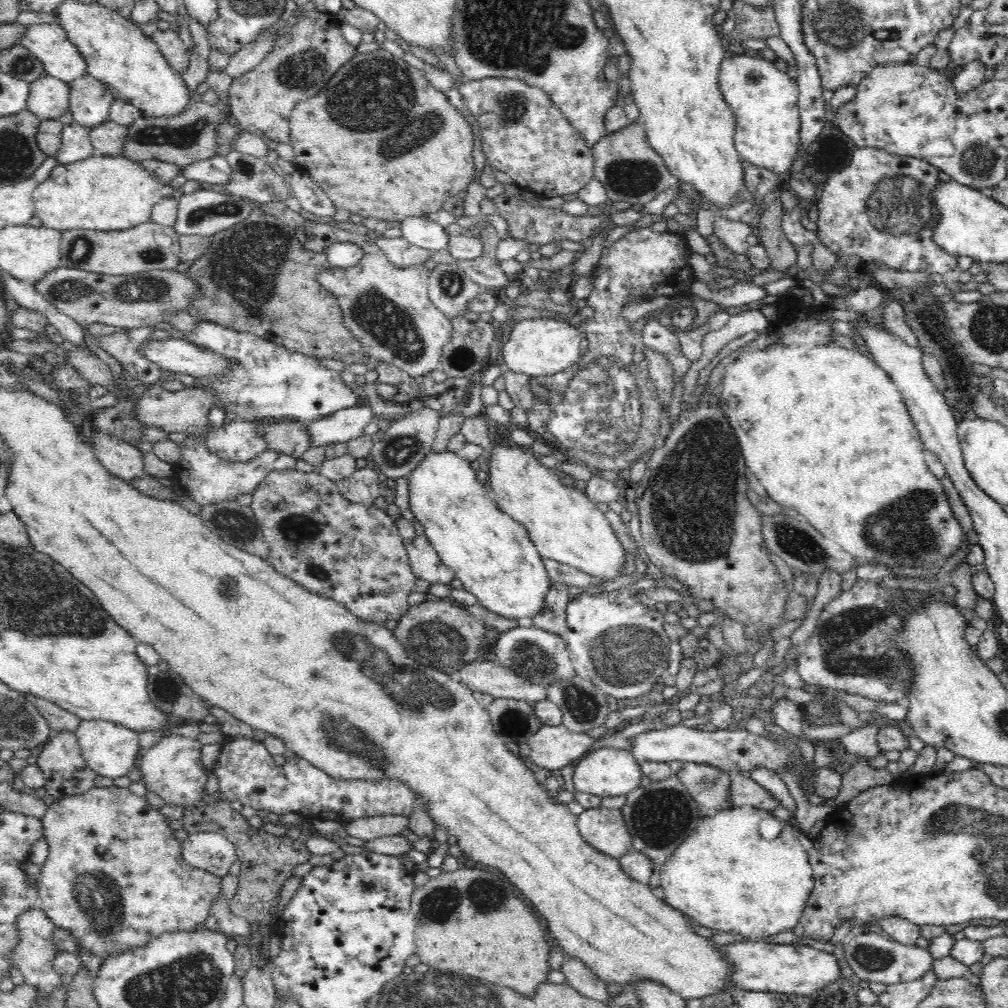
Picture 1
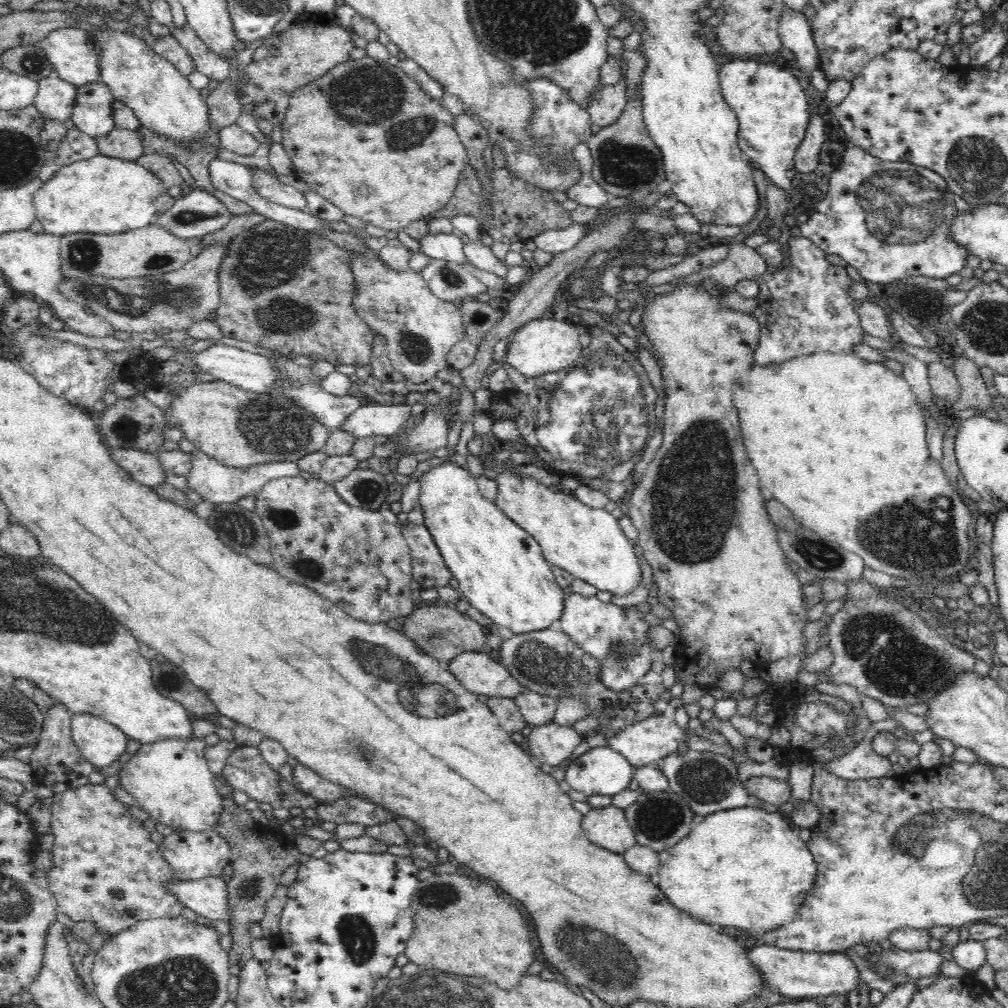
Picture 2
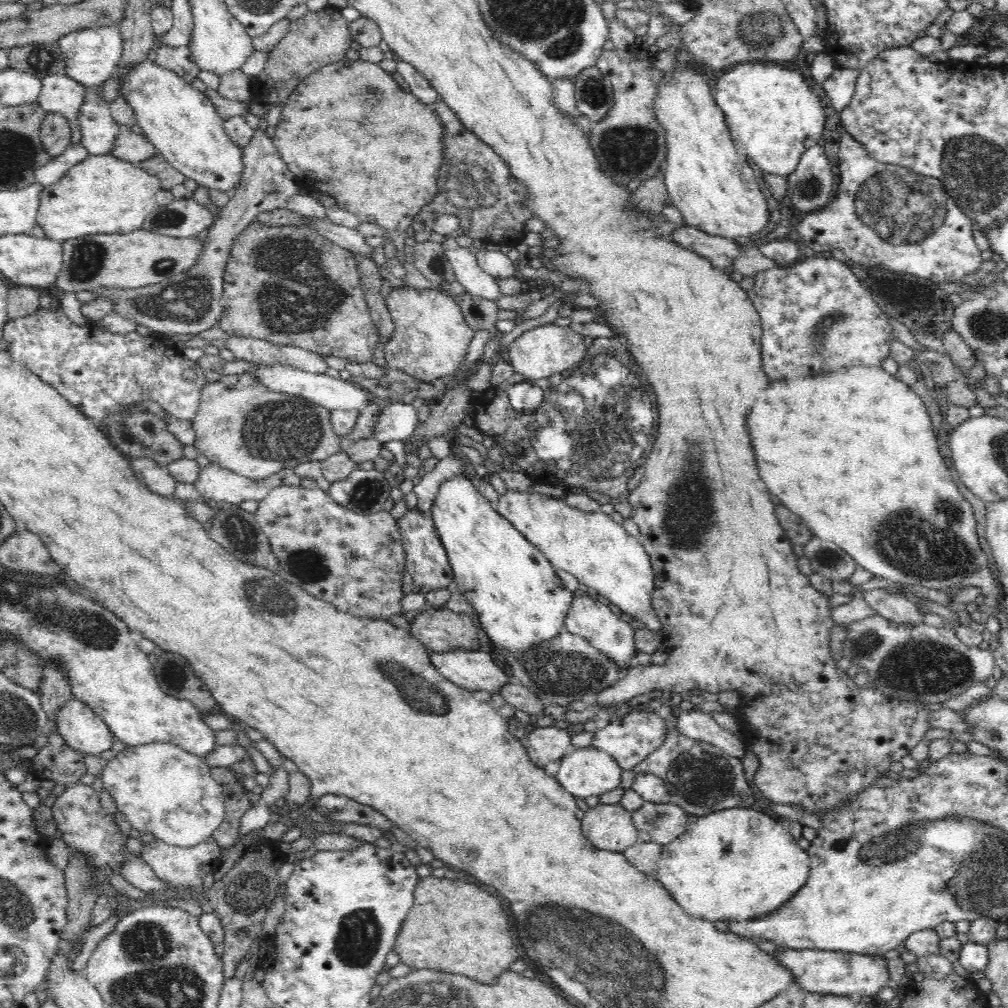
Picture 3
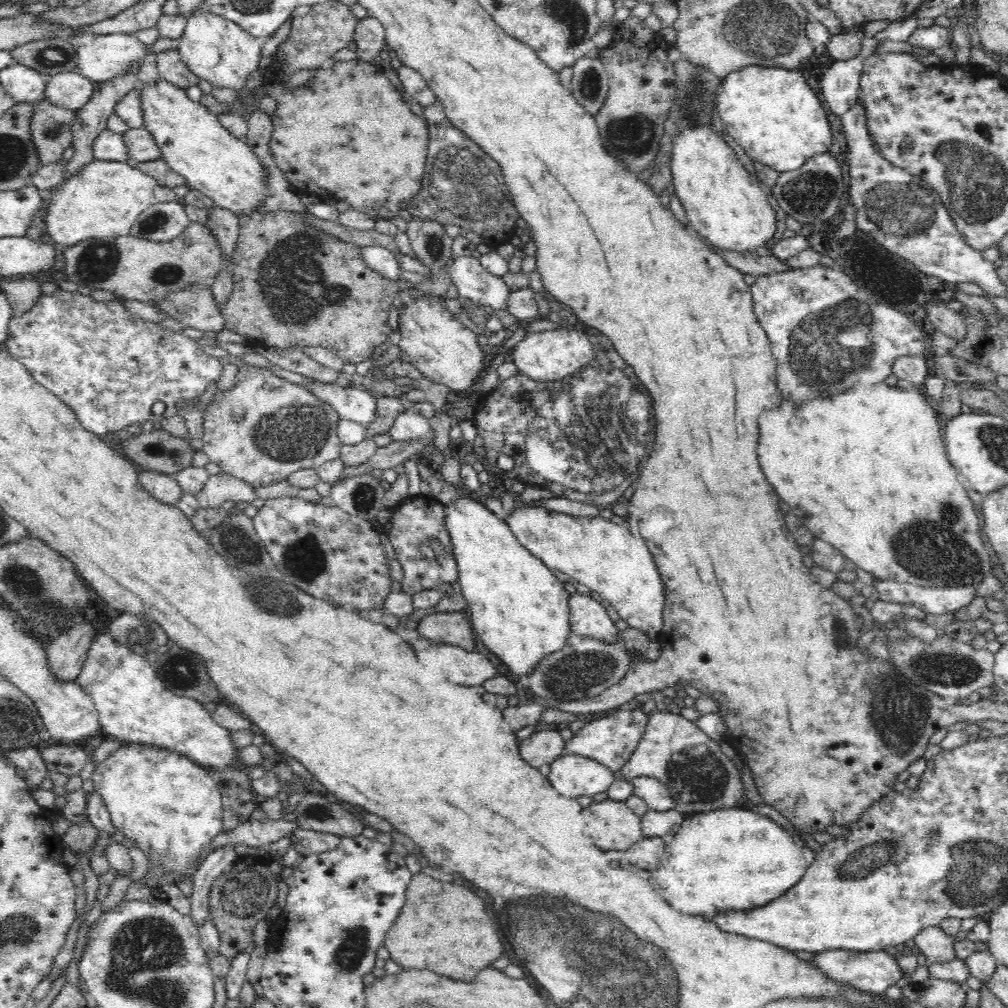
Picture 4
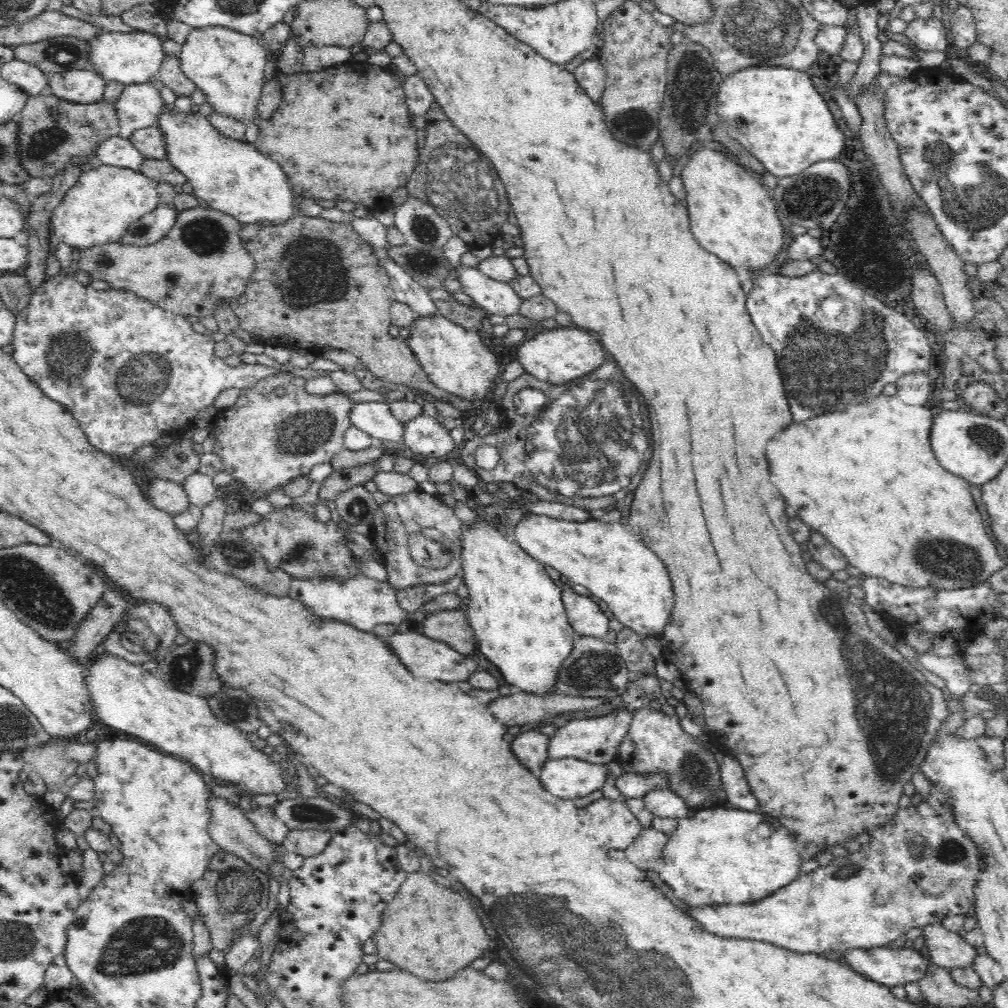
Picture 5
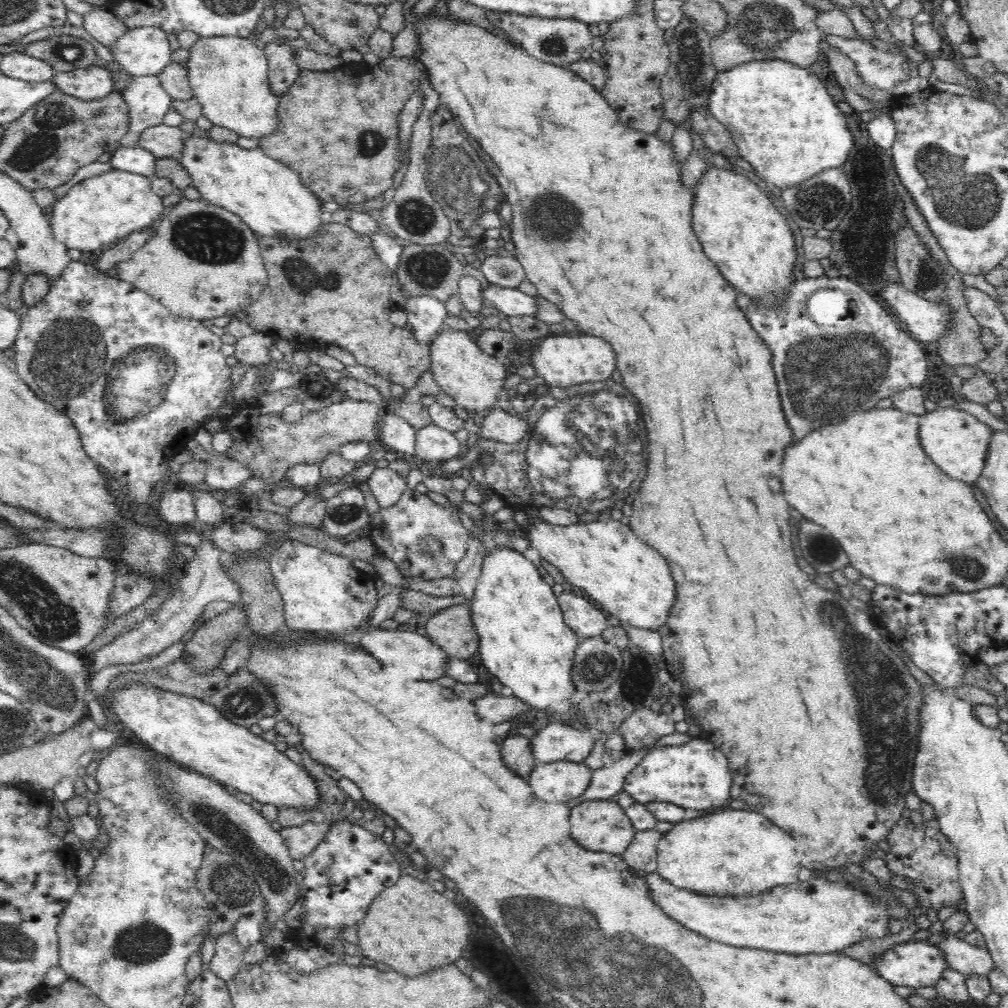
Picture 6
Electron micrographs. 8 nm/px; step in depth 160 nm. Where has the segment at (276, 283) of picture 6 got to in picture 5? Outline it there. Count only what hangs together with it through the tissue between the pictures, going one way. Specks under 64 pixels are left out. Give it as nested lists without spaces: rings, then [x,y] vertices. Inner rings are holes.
[[[300,214],[298,216],[292,216],[292,218],[286,220],[284,224],[242,223],[240,237],[242,237],[242,241],[244,241],[244,249],[248,251],[248,254],[252,255],[253,263],[256,263],[256,268],[254,268],[254,271],[252,272],[252,277],[248,280],[248,286],[245,288],[244,294],[230,301],[230,307],[236,314],[242,330],[246,330],[253,336],[256,336],[259,341],[262,341],[264,346],[281,345],[289,347],[291,350],[328,348],[348,351],[350,354],[353,354],[356,358],[360,359],[361,367],[367,368],[367,370],[377,378],[393,383],[395,386],[404,385],[409,387],[409,389],[416,389],[416,391],[423,391],[425,393],[430,392],[430,395],[438,396],[438,398],[444,396],[444,392],[440,392],[440,390],[438,390],[438,388],[429,380],[428,374],[426,374],[421,367],[420,361],[415,358],[414,352],[408,347],[407,340],[399,339],[399,337],[392,338],[392,336],[390,336],[389,328],[392,324],[390,309],[395,301],[390,277],[388,276],[388,273],[386,273],[386,269],[380,265],[380,261],[374,255],[370,243],[362,240],[360,235],[354,231],[349,223],[330,222],[320,216],[309,217]]]

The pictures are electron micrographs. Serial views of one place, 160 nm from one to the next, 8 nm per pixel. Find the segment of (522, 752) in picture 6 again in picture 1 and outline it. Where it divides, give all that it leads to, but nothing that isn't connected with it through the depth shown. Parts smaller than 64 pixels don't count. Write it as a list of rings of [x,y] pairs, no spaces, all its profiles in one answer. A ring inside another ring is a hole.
[[[564,723],[558,726],[543,724],[527,740],[530,746],[529,763],[559,772],[576,758],[584,757],[595,740],[586,733],[568,730]]]

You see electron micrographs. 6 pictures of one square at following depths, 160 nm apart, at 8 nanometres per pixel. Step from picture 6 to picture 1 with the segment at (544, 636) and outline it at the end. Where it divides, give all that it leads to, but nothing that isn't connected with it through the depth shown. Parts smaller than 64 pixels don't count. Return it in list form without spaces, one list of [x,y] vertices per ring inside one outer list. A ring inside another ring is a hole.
[[[445,450],[432,452],[412,470],[409,479],[409,508],[424,528],[424,534],[436,549],[442,562],[454,571],[464,589],[494,614],[519,620],[534,618],[544,608],[544,598],[551,588],[551,579],[528,529],[500,510],[490,498],[468,460]]]

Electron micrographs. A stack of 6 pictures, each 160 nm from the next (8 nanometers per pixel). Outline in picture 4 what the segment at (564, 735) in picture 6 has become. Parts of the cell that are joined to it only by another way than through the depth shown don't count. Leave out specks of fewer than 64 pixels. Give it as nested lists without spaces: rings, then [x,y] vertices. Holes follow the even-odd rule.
[[[618,708],[615,714],[585,723],[578,732],[573,734],[570,740],[565,742],[563,754],[587,756],[607,766],[612,771],[620,770],[620,767],[637,749],[644,731],[647,730],[648,719],[648,715],[640,709]]]

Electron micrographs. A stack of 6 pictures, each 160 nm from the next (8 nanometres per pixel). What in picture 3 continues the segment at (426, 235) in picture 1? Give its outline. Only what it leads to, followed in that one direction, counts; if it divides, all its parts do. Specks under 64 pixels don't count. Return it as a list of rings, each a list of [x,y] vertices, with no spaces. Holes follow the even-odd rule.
[[[452,235],[445,236],[442,245],[452,265],[456,281],[465,288],[466,293],[494,301],[503,295],[498,281],[480,268],[476,254],[470,252],[469,248],[460,246]]]

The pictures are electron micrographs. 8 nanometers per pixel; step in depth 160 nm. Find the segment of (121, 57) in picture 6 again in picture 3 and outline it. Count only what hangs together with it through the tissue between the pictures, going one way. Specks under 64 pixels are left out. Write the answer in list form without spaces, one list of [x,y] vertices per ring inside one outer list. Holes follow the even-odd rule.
[[[118,24],[69,32],[58,40],[58,45],[66,63],[66,74],[86,87],[101,86],[106,82],[118,66],[123,52],[122,33]]]

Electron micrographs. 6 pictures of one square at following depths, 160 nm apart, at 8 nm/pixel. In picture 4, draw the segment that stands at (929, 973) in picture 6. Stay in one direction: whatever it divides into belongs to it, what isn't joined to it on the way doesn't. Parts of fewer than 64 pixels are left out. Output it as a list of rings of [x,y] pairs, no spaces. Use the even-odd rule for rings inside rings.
[[[884,949],[870,952],[844,950],[816,952],[812,963],[833,981],[846,983],[860,989],[860,991],[881,996],[886,992],[886,988],[890,988],[900,978],[904,978],[904,972],[898,965],[896,957],[888,954]]]

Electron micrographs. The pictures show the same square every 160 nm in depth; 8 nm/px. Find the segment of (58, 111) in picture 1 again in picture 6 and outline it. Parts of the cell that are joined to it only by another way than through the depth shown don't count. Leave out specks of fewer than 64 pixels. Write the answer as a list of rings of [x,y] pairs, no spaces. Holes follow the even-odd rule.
[[[97,64],[58,73],[53,81],[56,90],[85,101],[104,98],[114,88],[112,72]]]

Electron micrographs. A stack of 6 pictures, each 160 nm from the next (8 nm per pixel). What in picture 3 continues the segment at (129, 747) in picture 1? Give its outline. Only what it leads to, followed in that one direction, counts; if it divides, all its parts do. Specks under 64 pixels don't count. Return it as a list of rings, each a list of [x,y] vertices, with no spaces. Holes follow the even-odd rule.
[[[73,696],[57,712],[57,731],[76,752],[100,756],[112,748],[113,732],[86,703]]]

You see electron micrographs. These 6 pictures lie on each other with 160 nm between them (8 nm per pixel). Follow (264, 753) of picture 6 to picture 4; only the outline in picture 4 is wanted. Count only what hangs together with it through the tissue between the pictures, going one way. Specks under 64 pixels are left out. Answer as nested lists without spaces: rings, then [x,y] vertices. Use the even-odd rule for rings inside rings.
[[[107,624],[96,632],[77,678],[78,684],[94,701],[104,737],[129,744],[156,745],[181,753],[204,768],[243,768],[238,762],[236,745],[230,739],[231,731],[216,723],[211,715],[211,707],[192,697],[179,696],[168,690],[156,675],[153,663],[116,642]]]

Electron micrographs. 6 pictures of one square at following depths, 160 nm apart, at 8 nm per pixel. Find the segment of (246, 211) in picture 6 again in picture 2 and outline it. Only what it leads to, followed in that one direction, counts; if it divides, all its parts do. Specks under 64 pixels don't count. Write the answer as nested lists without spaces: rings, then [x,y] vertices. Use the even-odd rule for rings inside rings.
[[[98,29],[90,35],[100,47],[99,80],[110,87],[116,101],[132,109],[142,127],[175,142],[198,144],[206,138],[211,121],[204,101],[206,92],[192,87],[171,62],[158,56],[142,37],[127,29]]]

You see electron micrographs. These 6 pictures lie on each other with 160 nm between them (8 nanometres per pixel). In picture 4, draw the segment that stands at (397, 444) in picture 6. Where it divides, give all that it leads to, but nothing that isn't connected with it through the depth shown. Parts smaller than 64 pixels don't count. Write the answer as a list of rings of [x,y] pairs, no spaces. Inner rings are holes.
[[[310,380],[304,386],[318,399],[334,407],[341,419],[351,420],[368,428],[376,418],[377,397],[368,391],[360,391],[352,386],[342,388],[335,383],[316,380]]]

